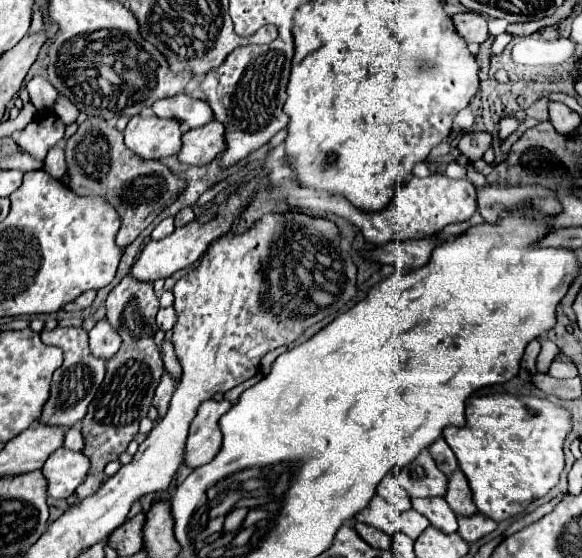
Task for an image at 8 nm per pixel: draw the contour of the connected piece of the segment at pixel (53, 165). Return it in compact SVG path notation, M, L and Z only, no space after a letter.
M58 144L58 146L54 146L50 152L48 152L48 156L46 156L46 172L50 174L50 176L54 176L54 178L62 178L64 176L64 172L66 172L66 162L64 162L64 148L62 148L62 144Z

